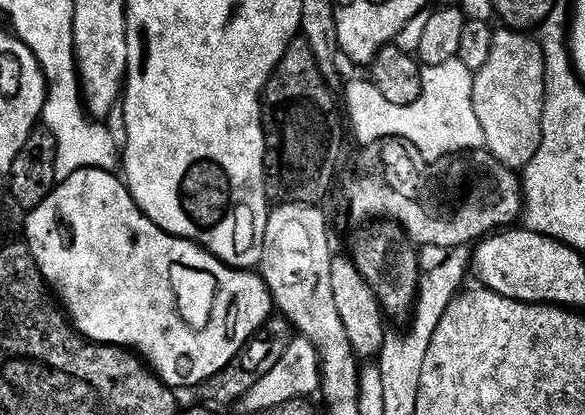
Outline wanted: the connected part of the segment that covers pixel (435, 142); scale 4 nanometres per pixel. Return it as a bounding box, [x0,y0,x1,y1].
[344,57,484,160]

